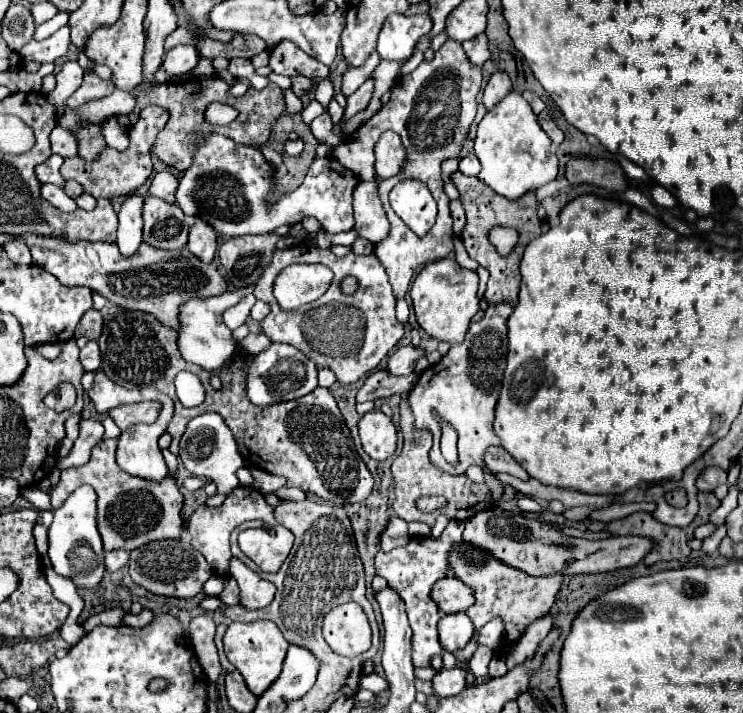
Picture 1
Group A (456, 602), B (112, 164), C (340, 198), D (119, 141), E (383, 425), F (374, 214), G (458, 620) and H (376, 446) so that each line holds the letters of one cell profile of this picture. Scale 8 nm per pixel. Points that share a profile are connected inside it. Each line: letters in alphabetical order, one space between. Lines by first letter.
A
B
C
D
E H
F
G

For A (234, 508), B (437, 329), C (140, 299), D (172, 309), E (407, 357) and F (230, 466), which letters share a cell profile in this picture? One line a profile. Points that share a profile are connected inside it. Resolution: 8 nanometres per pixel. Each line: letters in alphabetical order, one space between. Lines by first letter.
A
B
C D
E
F

